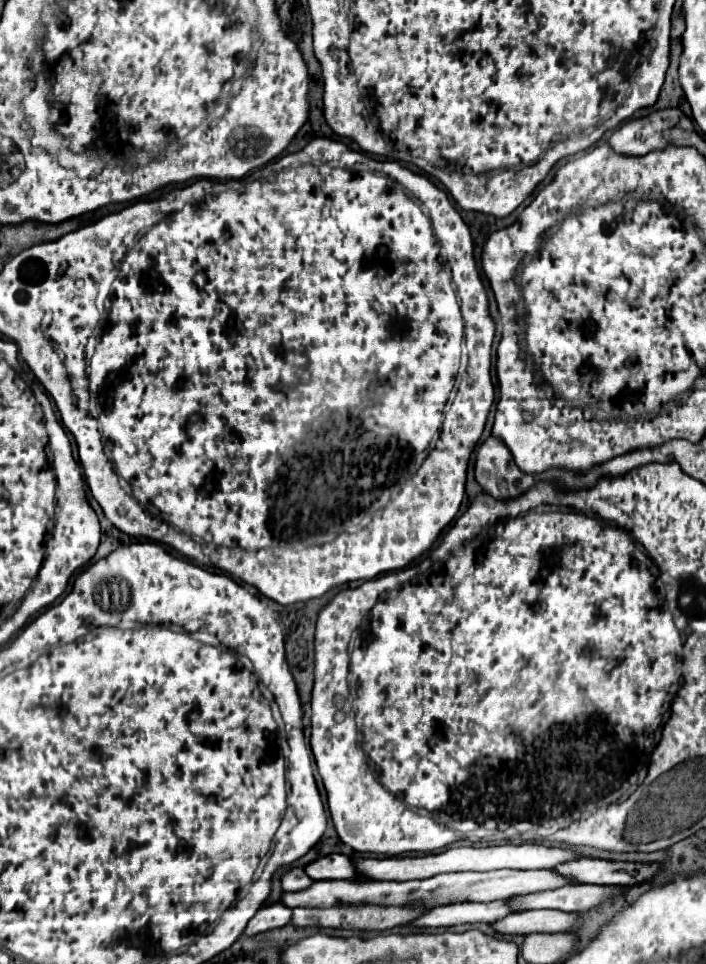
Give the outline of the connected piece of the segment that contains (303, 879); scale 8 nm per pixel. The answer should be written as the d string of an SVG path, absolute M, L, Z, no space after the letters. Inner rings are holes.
M289 868L287 872L283 872L281 876L281 888L295 892L295 890L303 890L311 884L313 880L303 872L303 868Z

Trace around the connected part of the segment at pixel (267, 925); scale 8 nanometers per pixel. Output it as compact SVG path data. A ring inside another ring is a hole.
M273 902L267 906L261 906L257 914L251 918L251 922L245 928L245 934L259 934L273 928L281 928L291 922L291 908L283 906L283 902Z

